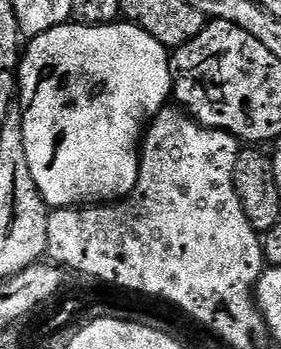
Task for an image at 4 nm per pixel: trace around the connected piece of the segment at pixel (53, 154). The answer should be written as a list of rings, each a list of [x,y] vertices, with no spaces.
[[[116,20],[110,26],[82,24],[58,26],[49,32],[38,34],[26,43],[17,71],[17,99],[23,110],[23,139],[25,156],[29,160],[29,172],[33,172],[33,184],[37,184],[48,207],[82,208],[88,204],[110,204],[126,198],[133,192],[139,175],[139,152],[144,133],[151,119],[168,105],[173,94],[171,63],[167,47],[153,40],[153,36],[149,36],[149,32],[145,32],[140,26],[134,26],[132,22],[126,20]]]

